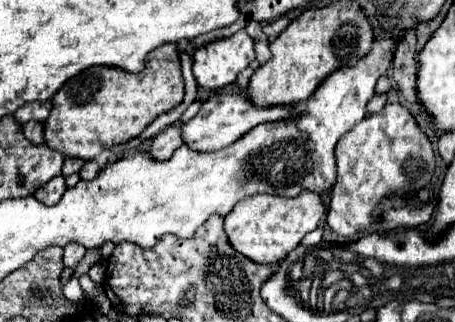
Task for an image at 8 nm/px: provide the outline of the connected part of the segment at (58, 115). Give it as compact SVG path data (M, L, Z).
M162 44L148 54L146 68L138 74L94 66L68 80L52 98L52 112L44 122L44 142L64 156L92 160L102 150L136 138L158 114L172 110L182 98L184 80L178 50L174 44Z

